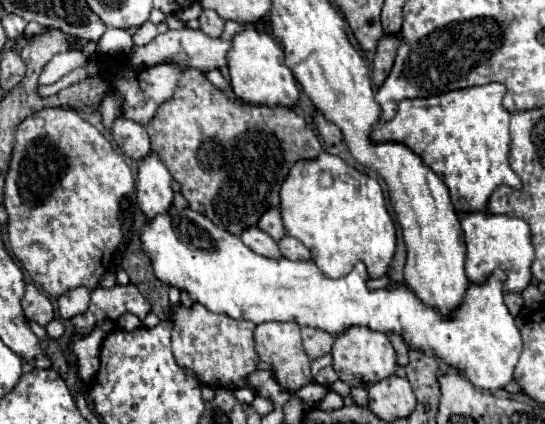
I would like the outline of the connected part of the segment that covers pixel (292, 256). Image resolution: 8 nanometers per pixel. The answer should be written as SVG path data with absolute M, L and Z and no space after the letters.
M293 236L279 240L279 248L287 260L311 260L311 252Z

